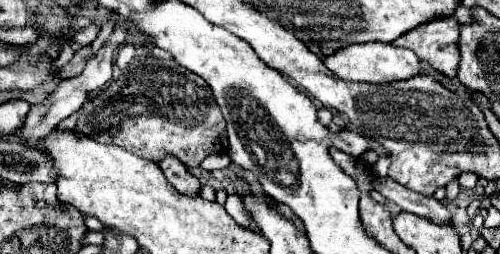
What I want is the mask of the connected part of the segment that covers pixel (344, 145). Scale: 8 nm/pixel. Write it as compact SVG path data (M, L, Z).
M342 130L336 134L336 140L334 140L334 146L338 146L340 150L352 154L352 156L360 156L364 152L370 150L370 142L358 134L358 132L352 132L352 130Z

